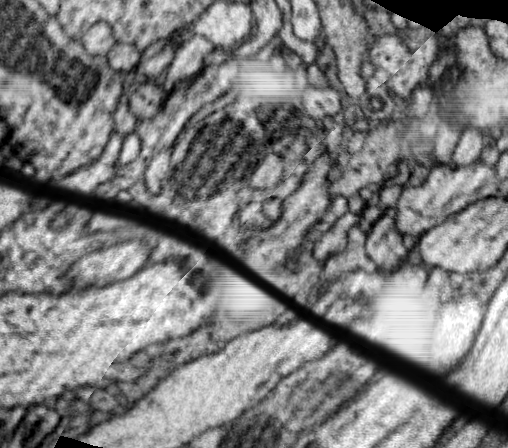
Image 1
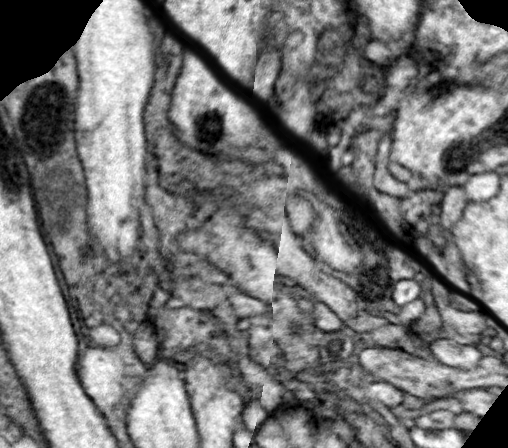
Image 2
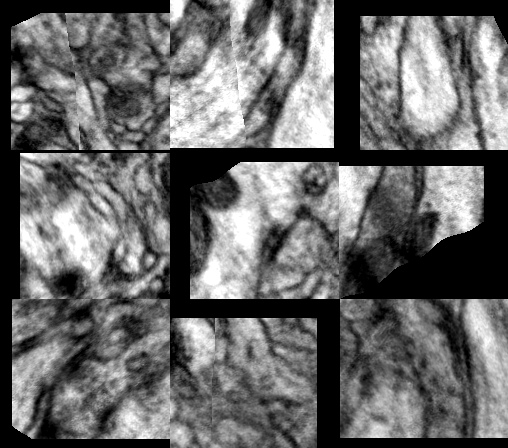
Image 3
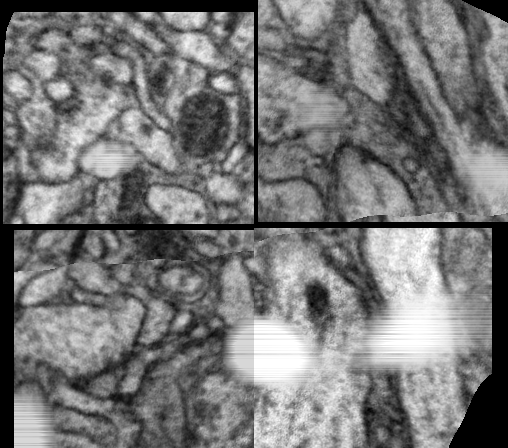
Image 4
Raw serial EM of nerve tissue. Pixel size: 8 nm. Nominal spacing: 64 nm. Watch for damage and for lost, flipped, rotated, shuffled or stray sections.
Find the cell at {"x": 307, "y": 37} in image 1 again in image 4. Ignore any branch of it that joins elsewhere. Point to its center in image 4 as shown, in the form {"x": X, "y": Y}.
{"x": 13, "y": 82}

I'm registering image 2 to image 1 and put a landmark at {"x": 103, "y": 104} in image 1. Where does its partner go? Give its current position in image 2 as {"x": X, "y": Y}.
{"x": 429, "y": 169}

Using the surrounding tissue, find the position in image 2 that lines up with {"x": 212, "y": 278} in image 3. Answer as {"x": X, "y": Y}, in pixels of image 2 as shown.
{"x": 502, "y": 236}

